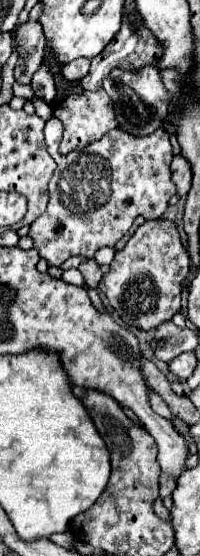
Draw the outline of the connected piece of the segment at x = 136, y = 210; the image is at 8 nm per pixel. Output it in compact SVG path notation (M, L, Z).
M51 118L45 124L45 142L47 150L57 162L55 174L49 182L49 204L41 218L37 218L29 226L29 236L33 240L35 250L41 258L49 262L49 266L61 266L71 256L85 256L93 258L93 254L103 246L115 246L133 226L133 218L143 216L145 220L157 220L169 206L169 198L175 196L175 184L171 182L171 144L169 134L159 128L151 136L135 138L121 128L109 130L101 140L89 144L85 154L59 154L60 138L63 133L63 124L57 118Z

